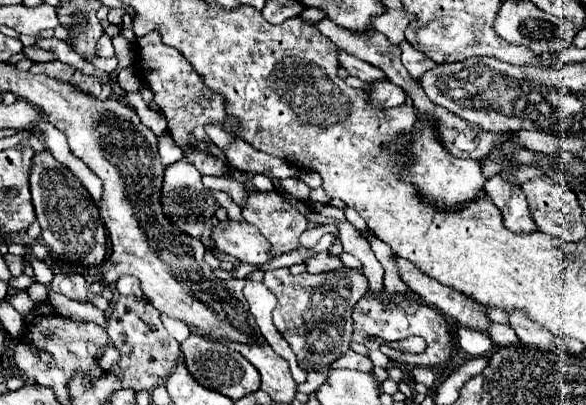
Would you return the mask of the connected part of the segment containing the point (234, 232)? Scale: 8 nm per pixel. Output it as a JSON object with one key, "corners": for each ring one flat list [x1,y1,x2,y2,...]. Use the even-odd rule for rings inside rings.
{"corners":[[227,221,227,227,217,225,211,237,221,251,239,259,241,263,263,267,273,259,269,253,269,241,265,241,255,225,249,225,247,221]]}

